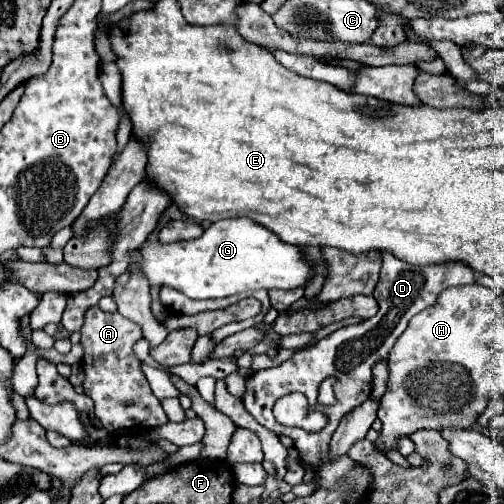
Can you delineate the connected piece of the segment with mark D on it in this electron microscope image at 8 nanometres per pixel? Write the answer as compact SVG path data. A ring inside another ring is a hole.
M386 252L382 254L382 258L384 262L382 262L382 272L380 272L380 282L374 290L374 298L380 306L376 316L364 320L362 324L340 328L328 338L322 338L318 344L294 352L294 356L286 360L284 364L270 368L270 370L254 372L246 380L246 394L242 396L246 410L268 430L290 436L300 454L300 460L304 464L314 466L316 470L320 470L324 466L324 460L328 458L328 444L340 420L370 398L372 380L374 380L372 368L376 362L388 360L388 354L394 348L396 340L406 330L408 320L414 314L422 312L424 308L432 306L444 288L466 286L474 282L474 272L470 268L464 268L464 264L440 264L440 266L420 268L420 266L404 264L402 260L396 260L396 256L388 256ZM326 378L336 378L334 394L338 402L334 406L318 406L316 402L318 386ZM292 392L302 392L304 396L308 396L310 409L320 410L322 414L328 416L328 424L320 432L306 432L300 428L292 428L276 422L272 414L274 402Z

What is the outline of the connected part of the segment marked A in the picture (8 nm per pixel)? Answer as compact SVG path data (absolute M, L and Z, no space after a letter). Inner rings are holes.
M92 306L84 312L84 324L80 328L80 344L84 348L84 356L80 360L80 366L86 378L82 386L84 394L94 400L96 417L114 434L142 435L144 430L168 422L160 400L152 394L148 380L140 368L142 362L134 354L134 344L140 338L140 326L124 320L124 316L118 312L102 312L98 306Z

